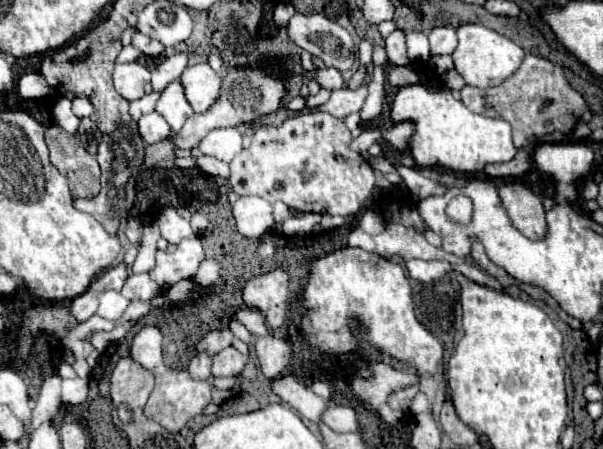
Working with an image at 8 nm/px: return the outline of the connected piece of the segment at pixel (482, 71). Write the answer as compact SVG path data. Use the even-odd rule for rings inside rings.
M461 25L457 29L457 37L459 37L459 45L451 55L455 61L455 69L465 79L467 85L473 85L479 89L501 85L507 77L511 77L519 69L525 57L519 45L515 45L511 39L503 35L497 35L497 31L487 29L483 25Z

